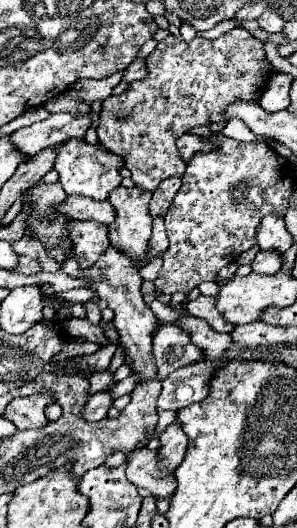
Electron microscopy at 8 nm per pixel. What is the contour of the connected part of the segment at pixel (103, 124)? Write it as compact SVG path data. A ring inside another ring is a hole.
M235 27L229 33L221 35L219 39L195 37L193 41L183 41L181 37L169 35L145 59L145 63L147 63L145 79L129 83L123 95L111 95L103 101L97 137L109 151L125 155L125 165L129 167L131 179L139 189L153 191L155 187L159 187L163 179L181 177L187 169L187 163L181 159L175 141L193 127L225 123L227 119L223 119L223 107L227 107L227 103L237 103L239 99L255 99L255 103L259 103L271 71L267 69L263 41L255 39L243 27Z

